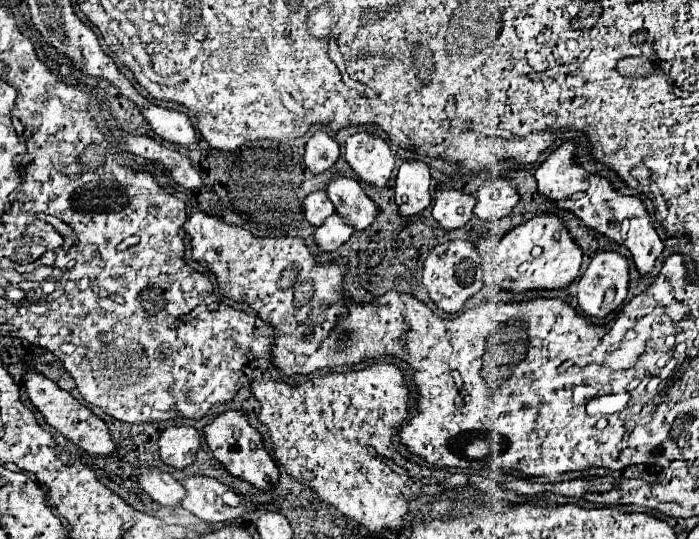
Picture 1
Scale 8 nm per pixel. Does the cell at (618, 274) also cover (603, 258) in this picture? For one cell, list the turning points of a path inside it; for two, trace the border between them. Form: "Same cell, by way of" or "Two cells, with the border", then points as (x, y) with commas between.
Same cell, by way of (617, 266)

